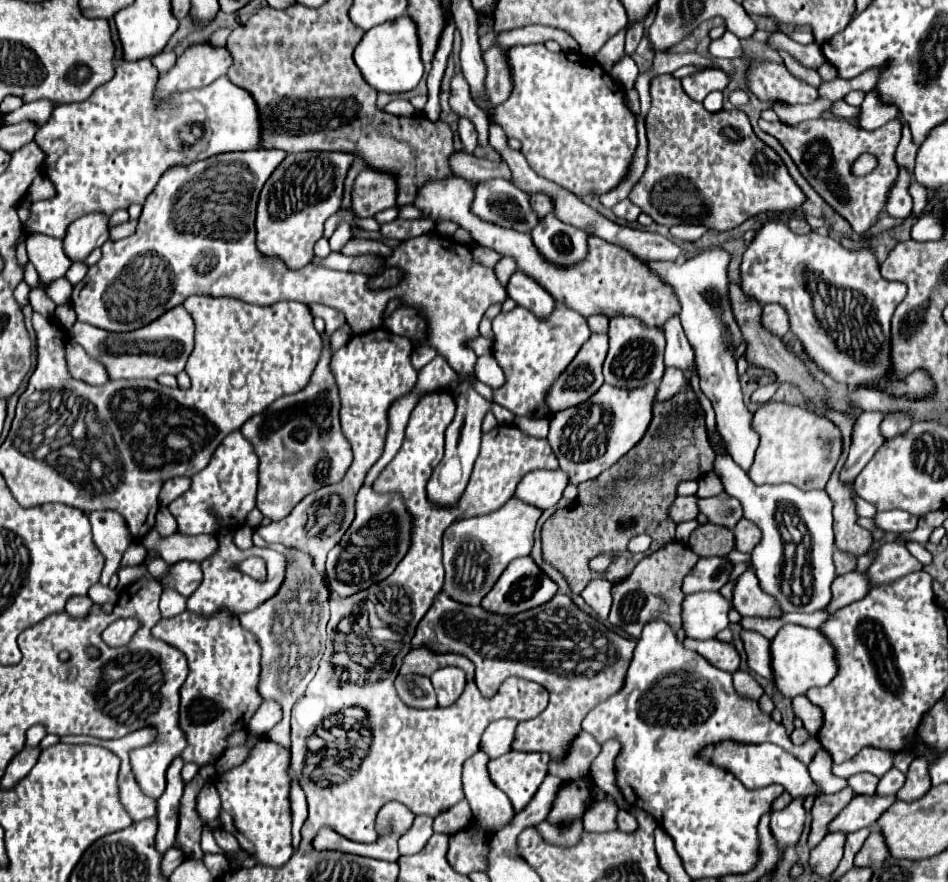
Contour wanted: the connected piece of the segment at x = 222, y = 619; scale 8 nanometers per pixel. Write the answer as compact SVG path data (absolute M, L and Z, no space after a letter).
M190 612L162 618L152 628L152 636L172 644L188 658L190 674L180 688L180 730L188 742L182 760L198 766L208 764L224 750L224 736L236 730L240 720L246 718L248 722L262 704L258 694L260 646L256 638L240 626L238 618L228 616L226 612L220 612L214 618L202 618Z

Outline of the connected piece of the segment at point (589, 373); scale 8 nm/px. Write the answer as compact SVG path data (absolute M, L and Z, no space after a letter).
M592 334L584 342L584 346L576 354L576 358L570 362L570 366L564 370L564 374L560 374L560 378L548 390L546 402L548 402L548 410L552 414L586 402L604 384L604 378L602 378L602 362L606 358L606 352L608 352L608 336L606 334Z

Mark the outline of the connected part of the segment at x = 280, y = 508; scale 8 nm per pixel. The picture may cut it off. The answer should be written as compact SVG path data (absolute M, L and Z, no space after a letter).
M324 334L322 338L324 350L308 386L296 394L278 398L264 412L246 420L240 428L242 436L254 446L254 452L260 460L260 486L256 496L256 508L246 518L247 525L252 528L258 526L264 516L268 516L270 520L280 520L288 516L290 510L306 494L326 484L340 482L352 462L352 450L348 440L342 436L338 420L340 400L336 382L328 368L328 338Z

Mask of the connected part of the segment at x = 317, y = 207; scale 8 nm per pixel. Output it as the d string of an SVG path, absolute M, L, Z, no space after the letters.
M296 152L286 154L284 162L272 172L272 176L266 180L260 202L258 202L258 214L256 214L256 248L266 256L280 256L288 268L296 270L306 264L310 264L314 252L314 242L324 232L324 222L330 214L334 214L342 204L344 194L344 180L346 174L354 162L354 154L344 152Z

